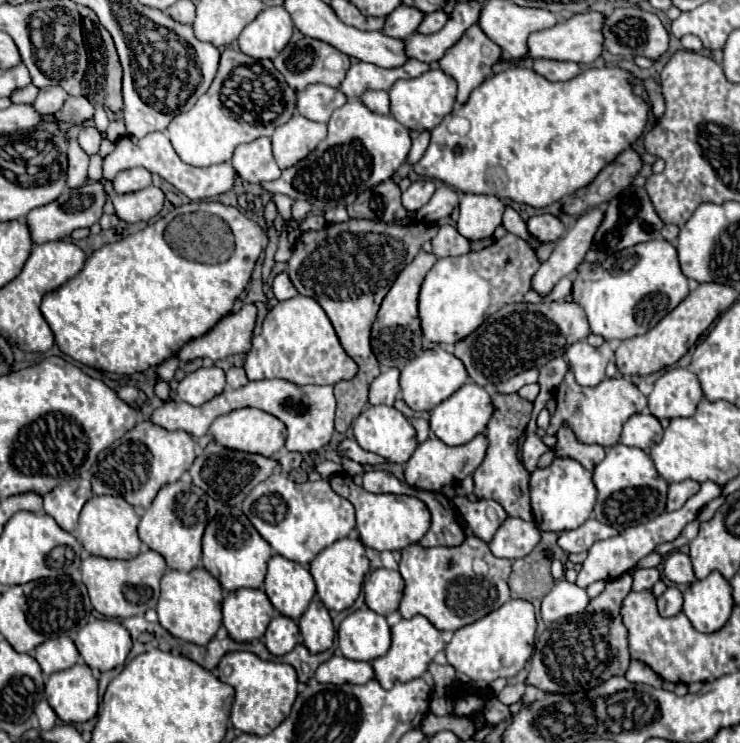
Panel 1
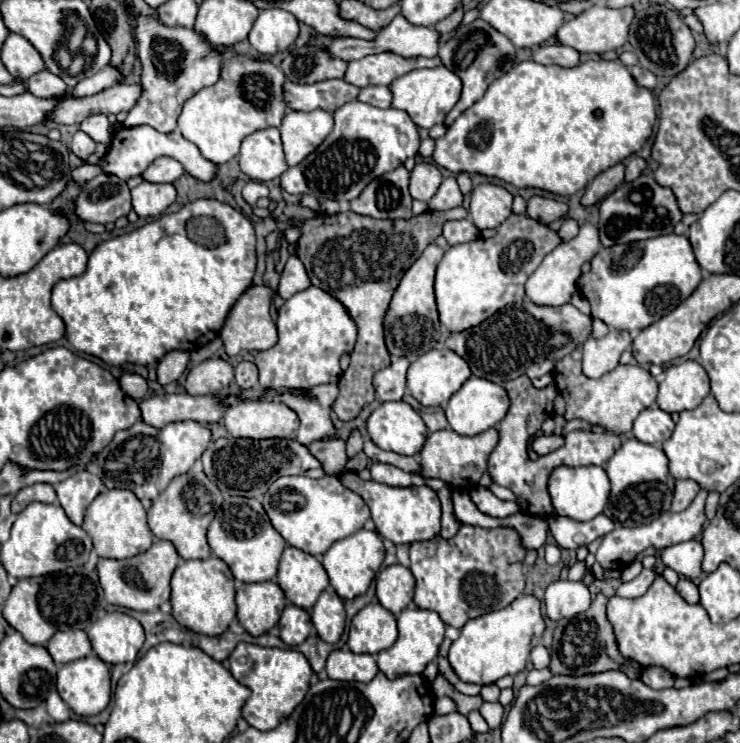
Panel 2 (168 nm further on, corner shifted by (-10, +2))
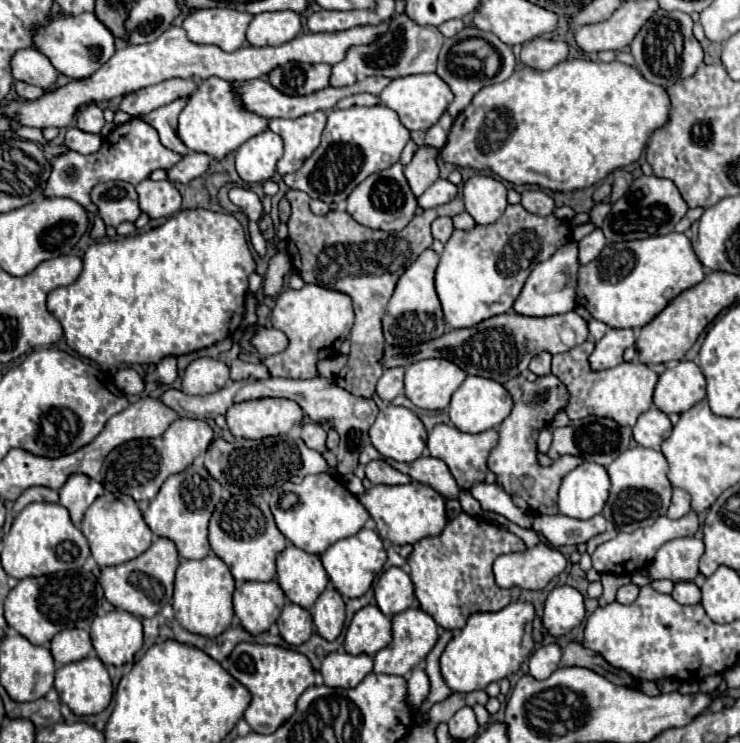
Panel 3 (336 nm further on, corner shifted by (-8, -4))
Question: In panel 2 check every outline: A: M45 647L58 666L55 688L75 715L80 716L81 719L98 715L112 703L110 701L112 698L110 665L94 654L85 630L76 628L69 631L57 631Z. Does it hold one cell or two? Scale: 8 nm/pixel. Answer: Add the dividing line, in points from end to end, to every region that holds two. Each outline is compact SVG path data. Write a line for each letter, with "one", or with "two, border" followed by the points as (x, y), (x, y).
A: two, border (93, 653), (64, 662), (58, 667)

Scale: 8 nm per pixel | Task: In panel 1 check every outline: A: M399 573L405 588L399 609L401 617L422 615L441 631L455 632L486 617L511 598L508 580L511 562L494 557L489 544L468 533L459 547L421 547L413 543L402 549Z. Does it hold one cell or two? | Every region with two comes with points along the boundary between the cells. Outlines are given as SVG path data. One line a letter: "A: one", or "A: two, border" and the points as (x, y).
A: one

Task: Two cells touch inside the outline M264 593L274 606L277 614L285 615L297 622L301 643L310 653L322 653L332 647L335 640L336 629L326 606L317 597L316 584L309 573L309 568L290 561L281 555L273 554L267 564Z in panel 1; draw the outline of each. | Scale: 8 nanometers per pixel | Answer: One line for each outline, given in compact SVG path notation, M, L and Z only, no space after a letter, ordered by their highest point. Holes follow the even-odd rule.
M273 554L267 564L264 593L277 614L300 620L316 596L316 584L309 568Z
M316 595L297 621L301 643L310 653L322 653L332 647L336 629L330 617L328 609Z

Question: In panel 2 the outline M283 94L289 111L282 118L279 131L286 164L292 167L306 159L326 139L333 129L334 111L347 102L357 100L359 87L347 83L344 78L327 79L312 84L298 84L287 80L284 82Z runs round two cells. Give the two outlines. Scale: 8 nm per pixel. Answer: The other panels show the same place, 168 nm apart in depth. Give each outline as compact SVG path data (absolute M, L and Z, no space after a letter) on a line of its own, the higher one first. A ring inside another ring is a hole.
M344 78L327 79L312 84L298 84L287 80L284 82L283 94L288 110L324 110L334 113L347 102L357 100L359 87L347 83Z
M324 110L287 111L279 125L285 161L298 165L326 139L333 129L333 113Z

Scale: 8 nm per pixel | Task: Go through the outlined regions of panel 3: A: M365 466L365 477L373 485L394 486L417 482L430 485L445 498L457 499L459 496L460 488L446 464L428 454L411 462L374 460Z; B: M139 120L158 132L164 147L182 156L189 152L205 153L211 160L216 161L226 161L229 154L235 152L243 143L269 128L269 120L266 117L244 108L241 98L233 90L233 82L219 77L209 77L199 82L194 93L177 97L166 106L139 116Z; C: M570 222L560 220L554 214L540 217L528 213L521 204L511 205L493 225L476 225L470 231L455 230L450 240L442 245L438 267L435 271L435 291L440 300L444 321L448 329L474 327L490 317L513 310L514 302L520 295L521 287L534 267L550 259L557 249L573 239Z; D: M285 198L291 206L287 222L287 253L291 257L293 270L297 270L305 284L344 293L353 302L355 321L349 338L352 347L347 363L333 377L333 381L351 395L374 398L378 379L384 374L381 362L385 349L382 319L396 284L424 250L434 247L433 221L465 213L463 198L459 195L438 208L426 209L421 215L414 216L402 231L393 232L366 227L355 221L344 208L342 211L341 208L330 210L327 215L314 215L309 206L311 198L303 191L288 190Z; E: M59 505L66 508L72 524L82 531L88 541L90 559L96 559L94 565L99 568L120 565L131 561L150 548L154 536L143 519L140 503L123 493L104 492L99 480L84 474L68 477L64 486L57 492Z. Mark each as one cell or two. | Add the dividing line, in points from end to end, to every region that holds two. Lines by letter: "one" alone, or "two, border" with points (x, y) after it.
A: two, border (388, 461), (399, 472), (404, 472), (413, 481)
B: two, border (189, 96), (178, 115), (176, 126), (177, 136), (189, 151)
C: one
D: one
E: two, border (104, 493), (87, 508), (80, 521), (79, 528)

